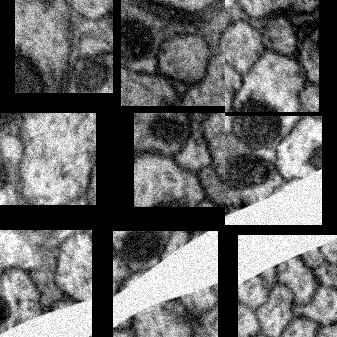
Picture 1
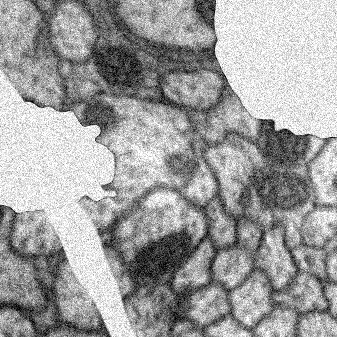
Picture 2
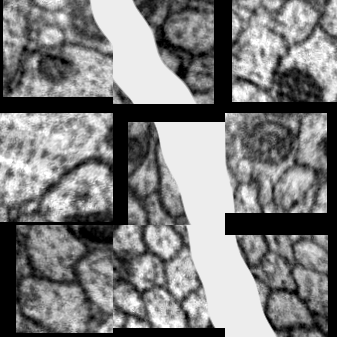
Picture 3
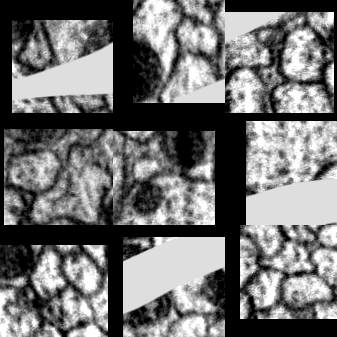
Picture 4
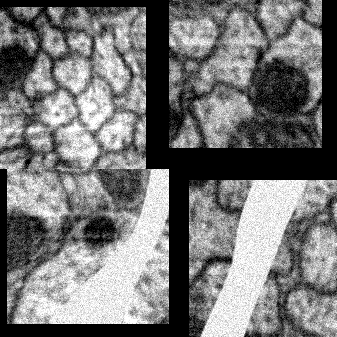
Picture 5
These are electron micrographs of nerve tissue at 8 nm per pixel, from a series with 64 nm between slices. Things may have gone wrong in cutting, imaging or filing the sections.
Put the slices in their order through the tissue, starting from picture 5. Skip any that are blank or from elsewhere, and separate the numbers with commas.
5, 2, 3, 4, 1

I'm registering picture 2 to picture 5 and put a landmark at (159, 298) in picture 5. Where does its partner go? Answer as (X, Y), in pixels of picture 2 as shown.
(143, 169)

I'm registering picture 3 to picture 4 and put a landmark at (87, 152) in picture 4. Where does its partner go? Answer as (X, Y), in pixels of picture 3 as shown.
(266, 17)

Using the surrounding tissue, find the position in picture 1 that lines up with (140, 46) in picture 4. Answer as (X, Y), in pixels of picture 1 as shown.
(260, 103)

